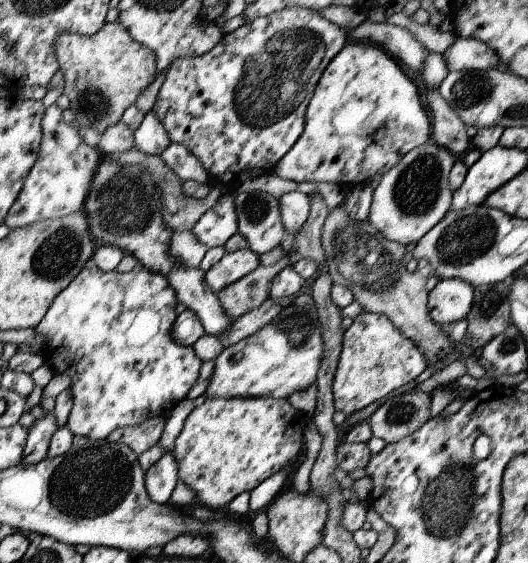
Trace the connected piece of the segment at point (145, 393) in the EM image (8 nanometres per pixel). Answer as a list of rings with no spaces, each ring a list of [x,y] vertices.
[[[139,260],[137,261],[134,269],[128,273],[118,273],[115,271],[105,271],[97,268],[97,265],[93,261],[89,261],[87,266],[71,281],[71,284],[67,285],[65,290],[62,290],[49,305],[44,319],[34,328],[37,334],[45,336],[46,345],[43,350],[40,350],[44,362],[46,363],[46,353],[48,354],[65,354],[61,356],[61,360],[53,360],[53,362],[59,362],[59,364],[69,364],[68,374],[71,378],[70,390],[72,391],[73,406],[67,419],[66,427],[74,434],[86,437],[91,437],[95,440],[105,439],[112,434],[113,431],[118,428],[135,426],[144,423],[146,420],[161,417],[166,419],[169,413],[181,403],[187,396],[187,392],[191,390],[193,384],[199,376],[199,371],[202,360],[195,354],[193,347],[186,347],[185,345],[175,344],[172,333],[173,322],[177,318],[177,312],[175,312],[175,306],[178,304],[178,298],[175,290],[173,290],[171,284],[169,284],[167,278],[165,278],[160,272],[151,272],[148,268],[145,268]]]

